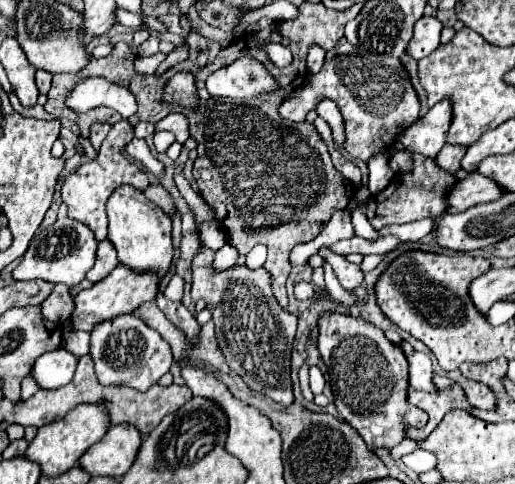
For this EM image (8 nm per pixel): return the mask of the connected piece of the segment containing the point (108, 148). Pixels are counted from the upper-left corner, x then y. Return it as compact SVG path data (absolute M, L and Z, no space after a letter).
M119 121L113 125L113 129L109 131L107 139L103 141L101 149L99 149L99 155L95 161L87 161L83 163L75 173L71 173L63 187L61 187L61 197L69 209L69 217L79 221L79 223L85 223L97 237L97 241L103 241L107 239L107 215L105 215L105 201L107 197L119 187L119 185L125 185L125 183L131 183L135 185L137 189L147 189L149 185L149 179L143 171L139 171L137 165L133 165L129 159L125 159L121 155L121 151L125 149L125 145L135 137L133 133L133 125L129 121Z

